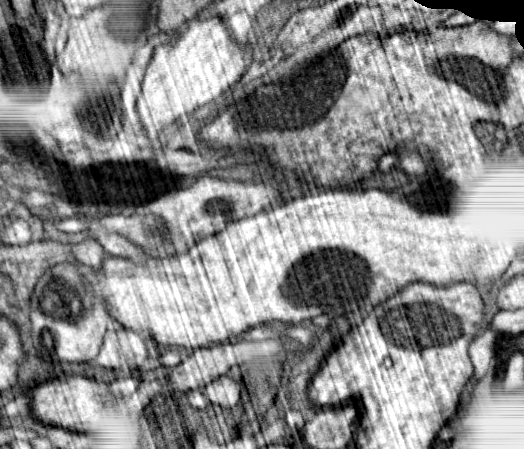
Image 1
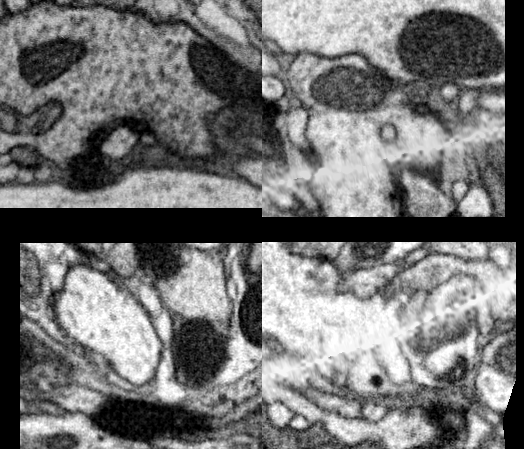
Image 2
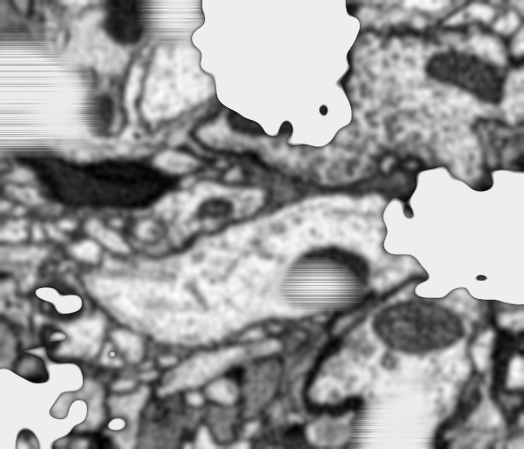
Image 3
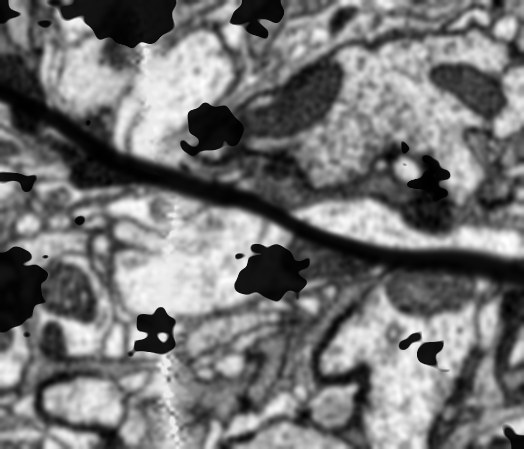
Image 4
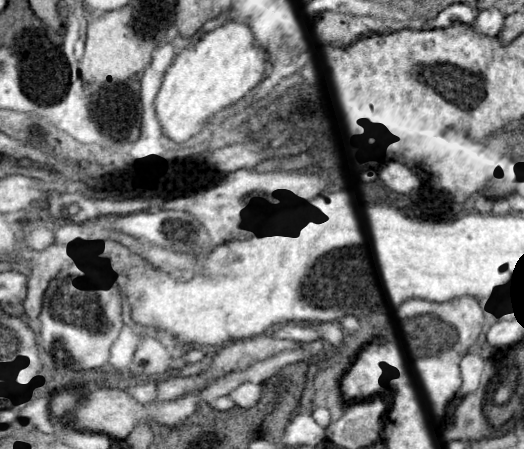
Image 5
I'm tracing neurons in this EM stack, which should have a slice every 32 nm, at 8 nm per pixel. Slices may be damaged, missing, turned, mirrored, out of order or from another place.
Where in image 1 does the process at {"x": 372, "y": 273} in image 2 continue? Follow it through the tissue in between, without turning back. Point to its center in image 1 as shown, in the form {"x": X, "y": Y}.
{"x": 118, "y": 246}

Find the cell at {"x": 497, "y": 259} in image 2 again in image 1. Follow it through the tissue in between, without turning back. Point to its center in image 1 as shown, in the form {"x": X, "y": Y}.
{"x": 16, "y": 232}

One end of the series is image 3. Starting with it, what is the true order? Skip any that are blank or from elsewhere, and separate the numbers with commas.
3, 1, 4, 5, 2

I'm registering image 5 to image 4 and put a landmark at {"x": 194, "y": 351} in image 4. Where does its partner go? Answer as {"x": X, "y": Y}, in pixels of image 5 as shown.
{"x": 208, "y": 381}

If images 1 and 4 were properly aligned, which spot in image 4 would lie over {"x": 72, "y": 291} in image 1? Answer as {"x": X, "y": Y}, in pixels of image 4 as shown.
{"x": 79, "y": 282}

